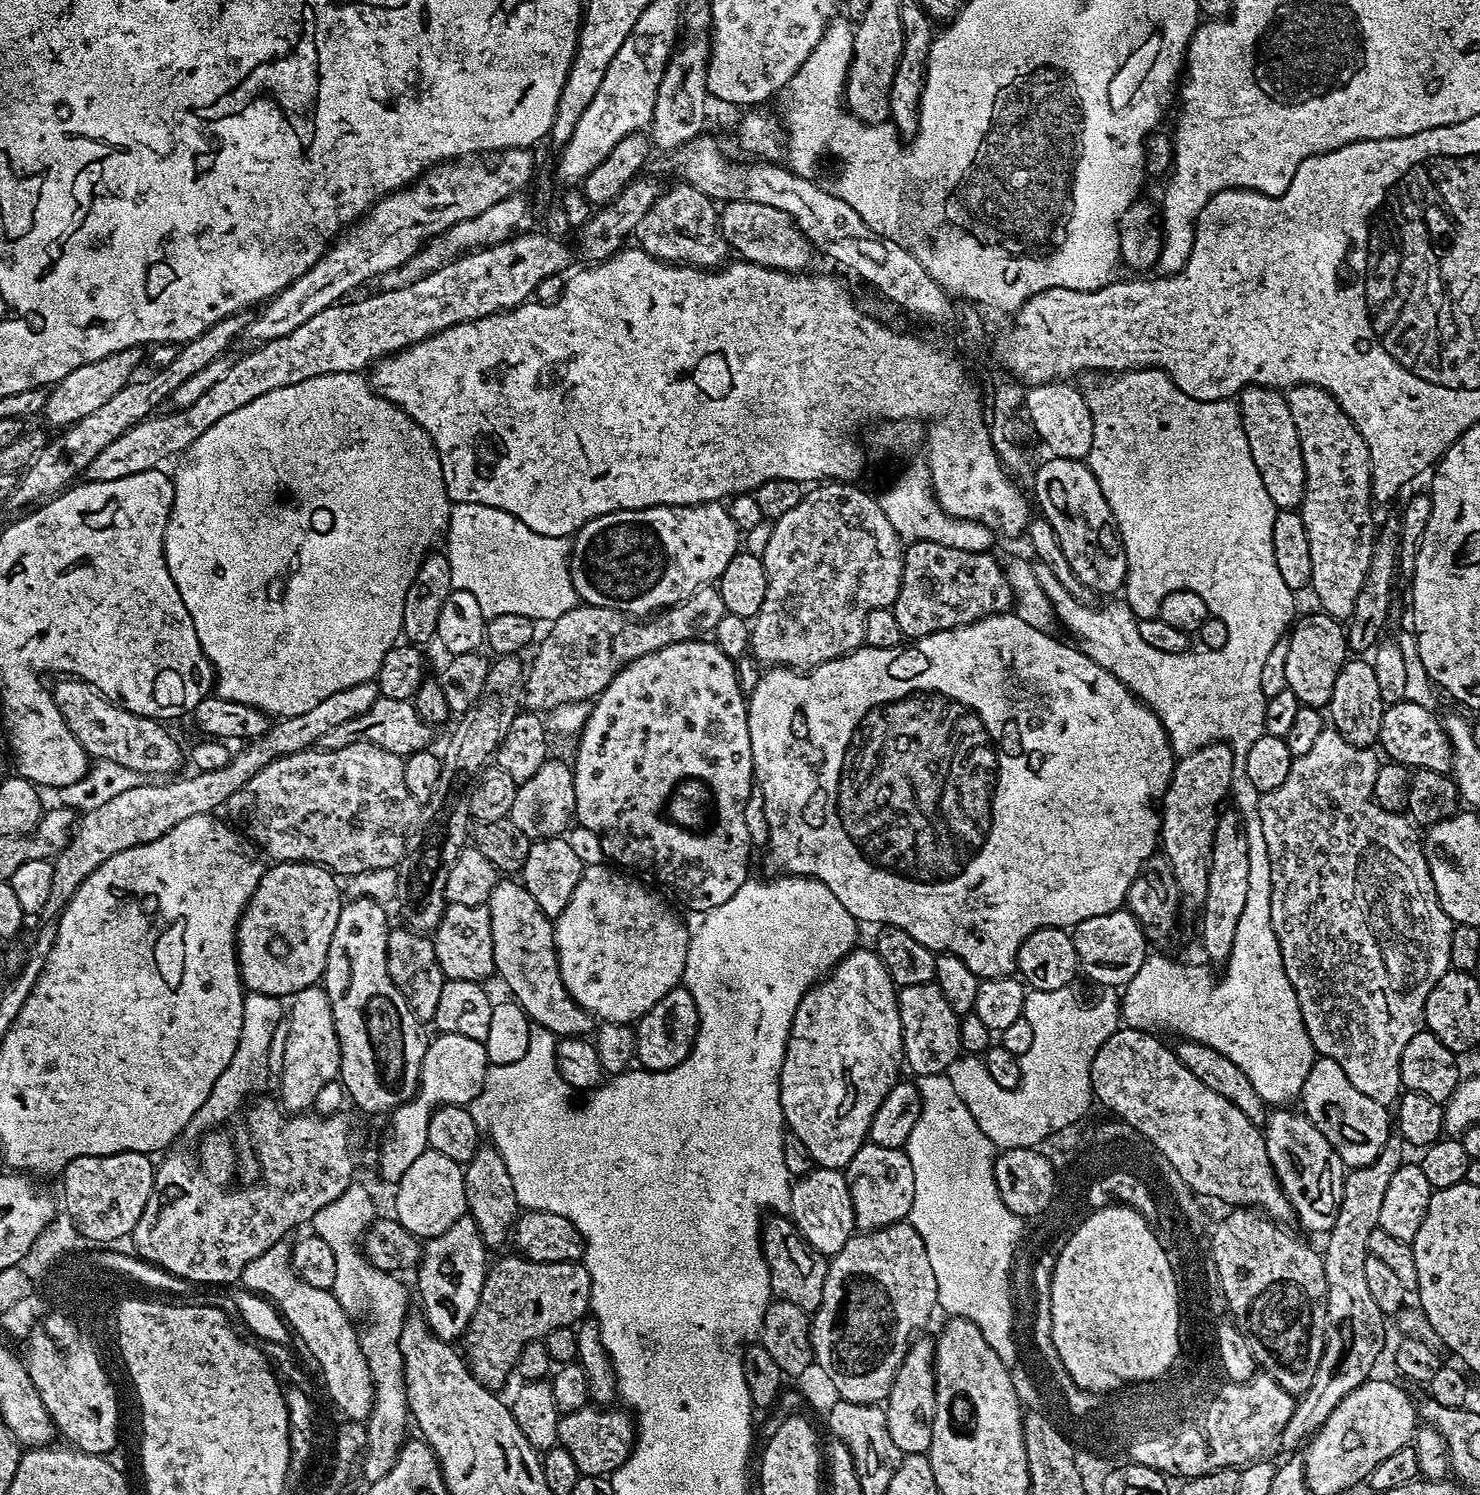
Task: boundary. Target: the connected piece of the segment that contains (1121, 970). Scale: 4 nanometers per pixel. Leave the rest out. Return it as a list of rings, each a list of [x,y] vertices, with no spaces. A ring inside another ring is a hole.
[[[1127,910],[1086,918],[1074,925],[1071,934],[1079,971],[1083,975],[1085,972],[1091,983],[1103,984],[1106,988],[1123,989],[1150,955],[1150,941],[1140,921]]]

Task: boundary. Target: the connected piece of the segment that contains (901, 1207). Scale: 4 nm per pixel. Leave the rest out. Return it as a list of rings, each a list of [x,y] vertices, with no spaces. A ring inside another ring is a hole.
[[[866,1142],[848,1163],[846,1175],[860,1232],[873,1232],[911,1217],[912,1167],[907,1151]]]

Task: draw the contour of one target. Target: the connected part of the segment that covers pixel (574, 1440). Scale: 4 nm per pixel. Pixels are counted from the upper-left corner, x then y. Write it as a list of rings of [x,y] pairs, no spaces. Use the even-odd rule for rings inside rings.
[[[589,1406],[561,1415],[558,1422],[559,1447],[574,1458],[581,1476],[611,1477],[632,1455],[632,1445],[636,1442],[636,1426],[633,1417],[627,1411],[609,1410]]]

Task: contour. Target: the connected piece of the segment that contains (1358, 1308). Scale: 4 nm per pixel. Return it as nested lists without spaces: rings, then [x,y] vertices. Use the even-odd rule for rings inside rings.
[[[1398,1134],[1389,1135],[1386,1146],[1382,1146],[1378,1158],[1374,1158],[1374,1162],[1370,1162],[1370,1166],[1351,1169],[1344,1177],[1338,1218],[1334,1218],[1334,1226],[1326,1233],[1328,1245],[1322,1248],[1324,1269],[1326,1270],[1326,1318],[1328,1319],[1328,1327],[1324,1329],[1324,1353],[1320,1359],[1318,1374],[1314,1374],[1314,1382],[1310,1386],[1310,1390],[1306,1390],[1303,1396],[1299,1397],[1294,1414],[1290,1416],[1290,1422],[1286,1422],[1280,1435],[1278,1444],[1279,1447],[1285,1448],[1285,1453],[1295,1453],[1307,1445],[1308,1441],[1316,1435],[1316,1431],[1324,1425],[1326,1418],[1330,1418],[1330,1414],[1336,1409],[1338,1402],[1342,1402],[1342,1398],[1346,1398],[1346,1394],[1358,1390],[1358,1386],[1362,1386],[1375,1373],[1372,1371],[1375,1370],[1376,1363],[1379,1362],[1380,1355],[1384,1352],[1386,1317],[1382,1314],[1382,1310],[1378,1310],[1374,1297],[1370,1295],[1370,1289],[1366,1283],[1366,1258],[1370,1254],[1368,1251],[1370,1234],[1374,1234],[1374,1230],[1380,1227],[1378,1213],[1382,1211],[1386,1186],[1390,1183],[1390,1178],[1394,1178],[1394,1170],[1398,1170],[1400,1165],[1405,1163],[1404,1151],[1406,1151],[1404,1139]]]

